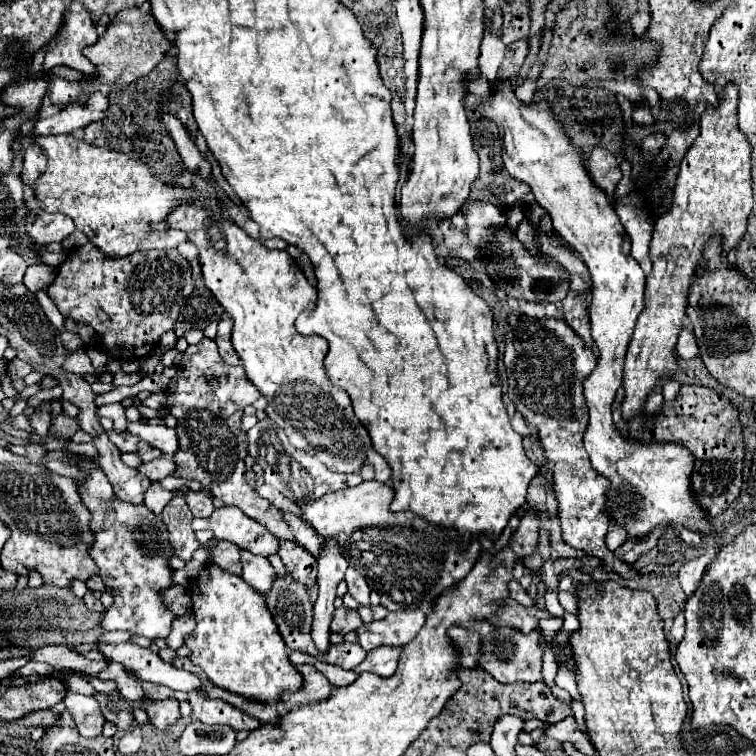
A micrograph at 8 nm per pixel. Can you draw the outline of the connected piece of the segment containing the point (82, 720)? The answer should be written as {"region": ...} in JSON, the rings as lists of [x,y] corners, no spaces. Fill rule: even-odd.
{"region":[[[68,692],[64,698],[64,704],[66,704],[66,710],[72,714],[76,728],[82,736],[96,738],[102,734],[104,716],[94,696],[82,696],[82,694]]]}

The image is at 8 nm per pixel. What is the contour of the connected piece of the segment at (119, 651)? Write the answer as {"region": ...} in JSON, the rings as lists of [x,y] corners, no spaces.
{"region":[[[122,642],[122,644],[100,644],[98,650],[108,658],[120,662],[128,672],[134,672],[140,680],[148,680],[154,684],[164,684],[172,690],[182,690],[190,692],[204,682],[180,668],[174,668],[172,664],[164,662],[156,650],[150,648],[140,648],[132,642]]]}

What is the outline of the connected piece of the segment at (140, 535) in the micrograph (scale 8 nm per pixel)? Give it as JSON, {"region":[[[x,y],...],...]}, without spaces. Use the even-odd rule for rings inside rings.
{"region":[[[68,452],[62,458],[68,464],[74,464],[80,472],[84,472],[84,480],[78,484],[78,494],[82,504],[90,510],[90,532],[94,536],[88,554],[98,566],[98,576],[104,580],[104,586],[112,590],[112,606],[104,610],[102,630],[128,630],[132,634],[146,636],[150,640],[168,638],[172,630],[172,622],[176,614],[164,602],[162,590],[172,588],[172,574],[168,560],[174,556],[172,544],[168,542],[168,530],[164,530],[164,522],[152,510],[144,506],[132,506],[130,502],[120,502],[116,498],[112,484],[108,482],[100,464],[94,462],[92,468],[82,468],[80,460],[92,460],[88,456]]]}

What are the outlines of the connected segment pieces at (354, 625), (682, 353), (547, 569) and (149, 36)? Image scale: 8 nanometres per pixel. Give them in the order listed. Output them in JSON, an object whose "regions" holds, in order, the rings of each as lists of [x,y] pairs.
{"regions":[[[[340,606],[340,608],[336,608],[336,612],[334,612],[334,620],[332,620],[330,630],[332,630],[332,632],[338,632],[338,634],[346,634],[346,632],[358,630],[362,624],[364,624],[364,622],[362,622],[358,610],[350,610],[350,608],[346,608],[346,606]]],[[[684,328],[680,332],[678,344],[676,344],[676,352],[684,360],[694,360],[698,356],[698,342],[696,342],[696,338],[692,334],[692,328]]],[[[550,558],[544,566],[542,566],[542,580],[544,580],[544,584],[548,586],[548,590],[552,592],[552,590],[556,590],[556,586],[558,586],[558,574],[562,572],[562,560],[558,560],[558,558]]],[[[128,6],[116,14],[116,18],[108,24],[106,34],[100,36],[96,44],[84,48],[84,56],[88,56],[92,64],[96,64],[96,84],[110,84],[118,88],[134,82],[140,76],[146,76],[170,48],[172,42],[164,36],[152,14],[142,12],[138,6]]]]}

